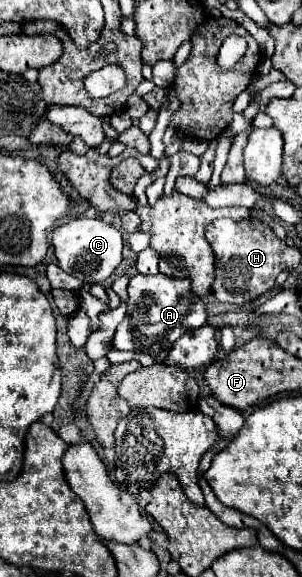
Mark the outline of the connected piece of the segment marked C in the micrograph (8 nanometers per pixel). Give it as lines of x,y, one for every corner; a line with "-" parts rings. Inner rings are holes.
77,217
65,225
59,225
53,231
53,247
55,247
55,257
59,261
59,267
85,281
85,283
103,283
121,263
121,251
123,251
123,235
117,227
105,223
103,219
87,219
87,217

